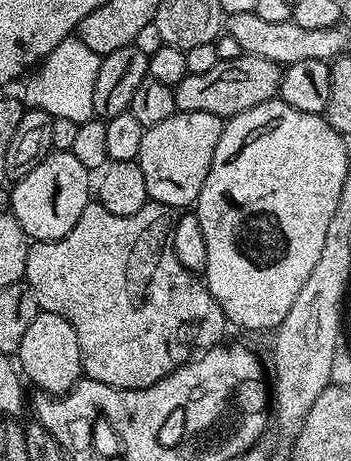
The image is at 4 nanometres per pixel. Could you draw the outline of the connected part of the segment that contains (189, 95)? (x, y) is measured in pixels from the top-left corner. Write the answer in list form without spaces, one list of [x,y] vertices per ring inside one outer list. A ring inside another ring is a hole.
[[[241,55],[238,59],[219,61],[205,73],[188,72],[186,79],[175,85],[176,108],[181,113],[210,111],[210,115],[225,119],[237,117],[242,111],[250,111],[250,107],[258,107],[258,103],[271,101],[279,94],[281,72],[281,66],[270,59]]]

